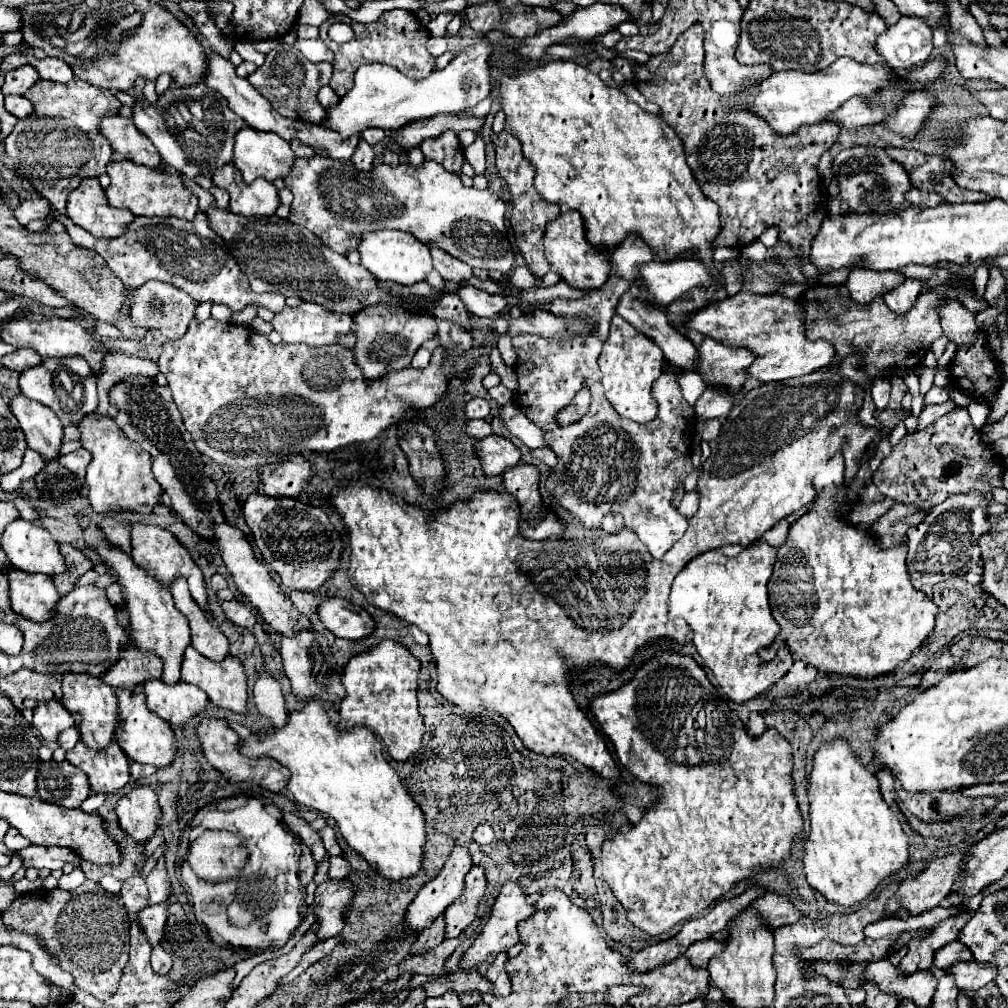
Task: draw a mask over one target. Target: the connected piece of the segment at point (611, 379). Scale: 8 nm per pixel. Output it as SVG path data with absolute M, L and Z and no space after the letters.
M619 314L613 316L609 338L605 340L603 352L599 356L599 368L603 374L605 398L623 418L635 422L651 422L657 416L657 400L651 396L651 386L661 374L663 360L665 356L661 348L649 336L633 328Z

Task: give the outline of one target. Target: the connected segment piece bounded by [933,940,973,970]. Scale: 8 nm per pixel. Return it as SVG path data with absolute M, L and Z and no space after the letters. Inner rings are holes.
M959 940L947 944L945 948L941 948L937 954L935 954L935 960L933 960L933 968L941 970L941 968L947 968L949 964L955 964L957 960L971 960L973 958L973 952L961 944Z

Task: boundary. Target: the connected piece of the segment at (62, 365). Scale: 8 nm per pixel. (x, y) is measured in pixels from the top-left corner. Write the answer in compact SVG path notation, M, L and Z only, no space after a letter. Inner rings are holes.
M83 356L43 358L41 364L31 366L21 372L19 386L25 396L49 406L63 424L75 424L77 420L81 420L81 416L97 408L97 390L95 390L97 376L93 374L95 370L87 364Z

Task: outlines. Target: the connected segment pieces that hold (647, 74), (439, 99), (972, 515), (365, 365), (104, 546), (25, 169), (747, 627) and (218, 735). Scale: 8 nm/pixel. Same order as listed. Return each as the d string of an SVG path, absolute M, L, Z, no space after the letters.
M693 24L677 38L677 42L669 52L653 54L645 64L635 66L635 86L645 98L661 106L663 120L683 140L687 164L691 166L697 184L701 186L703 194L709 200L719 204L721 230L711 244L741 248L757 240L767 226L779 226L781 228L779 238L787 240L801 256L801 270L809 278L809 272L813 272L813 268L809 268L809 240L811 234L817 232L817 228L821 226L821 220L827 212L827 198L823 196L819 186L817 164L821 154L827 152L837 142L841 134L841 124L833 120L829 122L823 120L821 124L815 124L811 128L801 128L801 132L787 138L773 136L773 132L769 132L769 124L765 124L761 118L745 112L741 104L731 108L727 102L725 103L725 97L711 92L709 80L705 80L703 74L703 62L705 62L703 38L705 38L703 26Z
M481 40L455 56L447 68L431 72L431 76L421 82L405 78L397 68L387 64L365 64L355 72L355 86L343 98L339 98L337 104L325 108L325 118L319 122L319 126L333 130L343 140L347 140L371 126L397 130L411 120L425 120L437 114L457 114L489 96L489 54L491 44Z
M951 496L933 506L929 516L919 524L909 528L907 534L907 568L911 574L911 580L921 584L937 584L941 580L949 580L953 576L965 574L971 566L981 562L981 550L979 550L979 536L983 532L991 530L991 522L987 516L989 500L985 498L979 504L973 504L967 508L965 504L951 504Z
M371 304L365 310L357 312L353 316L353 322L357 336L357 342L353 346L353 358L355 364L363 370L365 378L407 368L411 364L413 354L437 332L437 322L433 316L409 312L401 304Z
M77 514L75 518L77 518L79 526L83 528L87 548L91 548L95 554L101 556L101 560L105 562L109 572L115 574L117 584L123 590L125 610L129 614L129 622L131 622L131 630L133 630L133 642L139 648L151 650L153 654L157 654L163 660L163 664L165 664L163 666L163 680L165 682L177 682L181 678L179 670L181 670L183 650L187 648L191 638L189 638L189 622L185 620L185 616L181 612L177 612L177 606L173 602L169 588L165 584L161 584L155 576L151 576L145 568L137 566L125 550L109 544L103 536L103 530L97 524L93 524L93 520L89 516Z
M37 80L27 92L25 98L33 104L33 112L21 120L17 120L11 134L5 138L7 156L13 160L13 166L19 176L29 178L35 186L35 192L45 196L59 212L65 214L65 202L71 190L75 190L85 176L101 176L105 174L105 166L111 162L113 150L109 142L97 132L97 120L107 114L117 114L121 102L107 90L97 88L93 84L85 84L83 80L69 80L67 84L59 84L53 80Z
M765 540L749 546L725 546L703 552L685 564L675 576L669 616L681 616L691 628L691 642L695 644L705 666L715 674L723 694L733 702L747 702L765 692L779 678L787 674L793 658L773 658L763 662L759 648L767 648L779 632L779 624L771 616L767 582L771 578L777 548Z
M201 718L199 726L197 726L197 738L199 744L203 748L203 756L207 758L207 762L217 768L229 782L255 782L265 790L271 792L281 792L285 790L285 780L289 780L289 770L285 766L281 766L277 760L261 756L259 760L251 760L239 754L239 736L229 728L229 724L221 718Z

